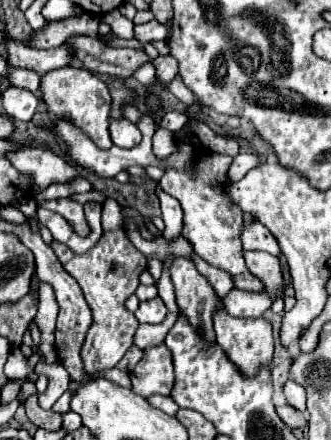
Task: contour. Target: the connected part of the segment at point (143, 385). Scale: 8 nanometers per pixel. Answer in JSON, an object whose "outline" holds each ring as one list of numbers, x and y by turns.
{"outline":[[161,345,145,347,141,361,129,373,131,391,141,397,171,395,173,389,173,357,171,351]]}

